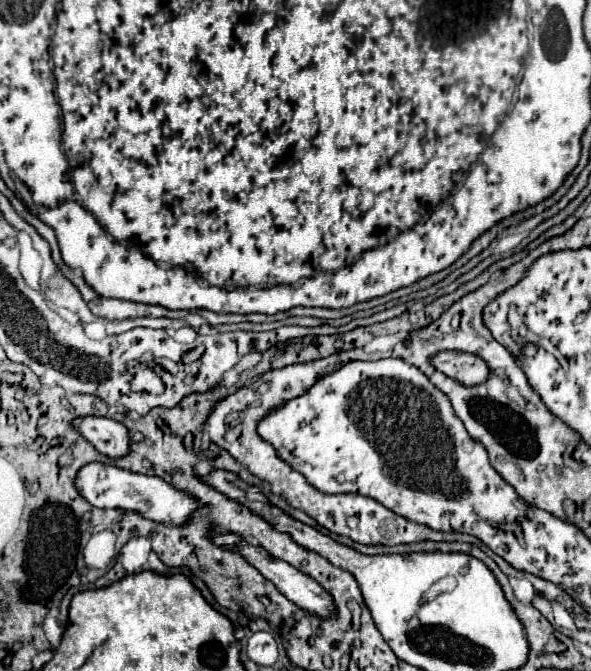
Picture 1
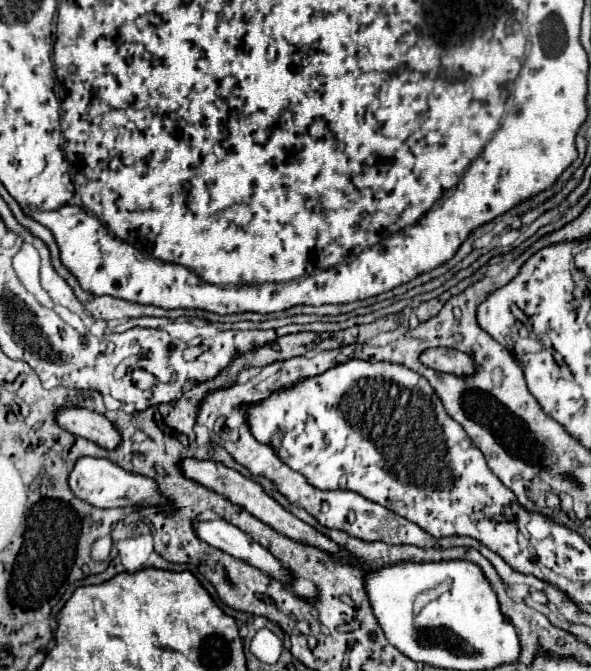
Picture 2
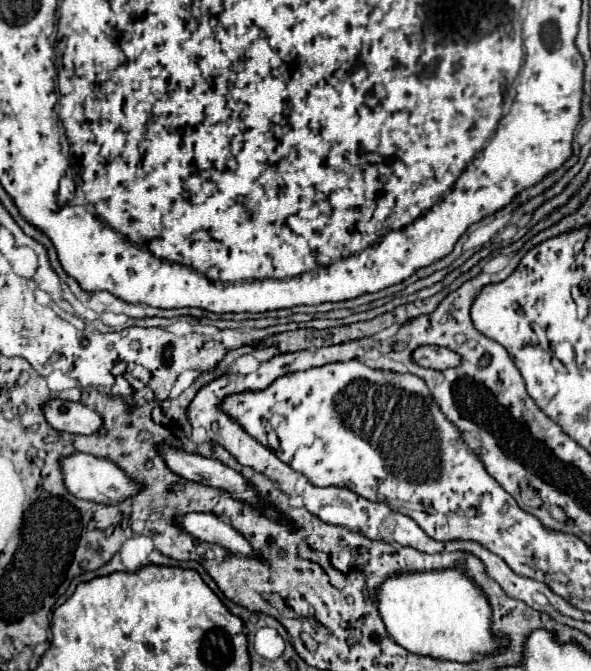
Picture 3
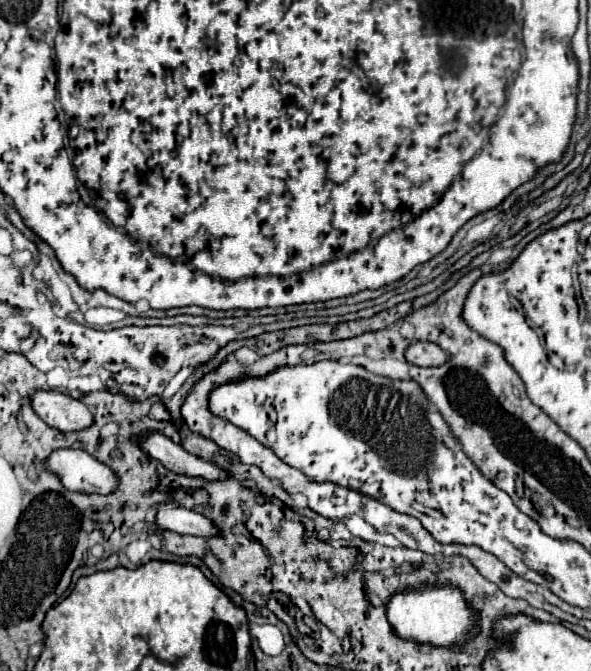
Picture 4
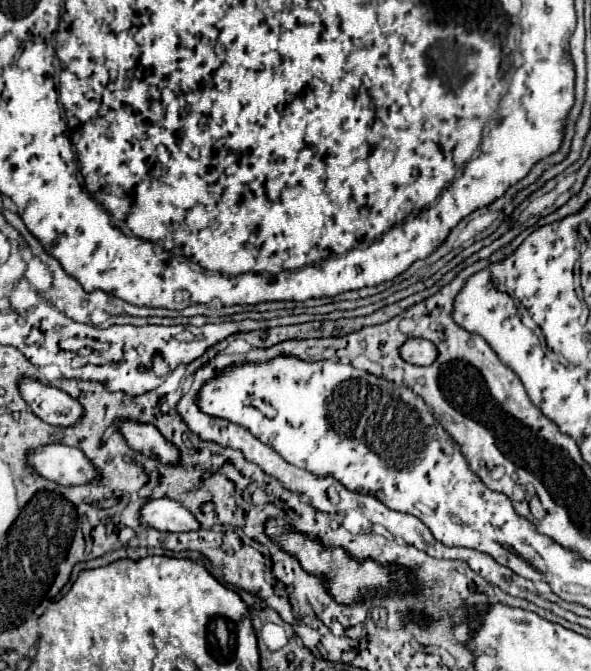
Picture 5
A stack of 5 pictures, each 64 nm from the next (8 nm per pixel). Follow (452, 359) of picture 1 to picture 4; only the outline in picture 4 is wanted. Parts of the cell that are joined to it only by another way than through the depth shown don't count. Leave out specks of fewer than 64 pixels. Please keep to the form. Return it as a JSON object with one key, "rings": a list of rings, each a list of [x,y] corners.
{"rings":[[[416,342],[406,350],[406,360],[414,366],[442,366],[448,362],[448,354],[432,342]]]}

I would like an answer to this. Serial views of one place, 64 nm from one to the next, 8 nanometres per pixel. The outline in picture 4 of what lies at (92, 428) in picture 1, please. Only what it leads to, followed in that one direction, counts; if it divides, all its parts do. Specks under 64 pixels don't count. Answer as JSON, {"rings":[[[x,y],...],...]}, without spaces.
{"rings":[[[40,390],[32,396],[32,406],[48,426],[60,432],[78,432],[94,424],[94,416],[88,406],[62,392]]]}

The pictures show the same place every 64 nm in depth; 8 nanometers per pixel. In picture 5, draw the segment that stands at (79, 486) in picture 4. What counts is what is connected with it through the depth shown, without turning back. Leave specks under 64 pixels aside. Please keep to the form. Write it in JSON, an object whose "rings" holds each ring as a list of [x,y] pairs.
{"rings":[[[48,444],[38,448],[28,456],[28,462],[48,480],[54,480],[62,486],[82,486],[98,482],[102,478],[100,470],[84,456],[80,448],[64,444]]]}

